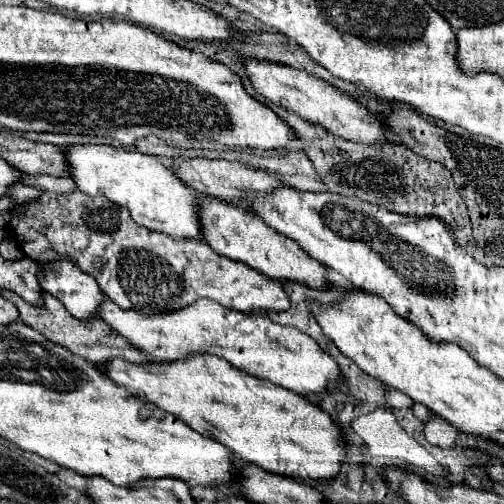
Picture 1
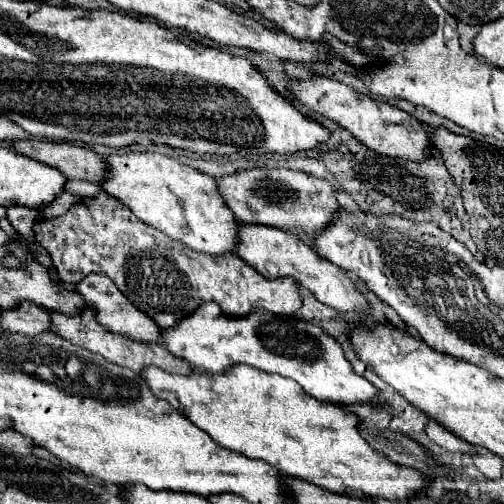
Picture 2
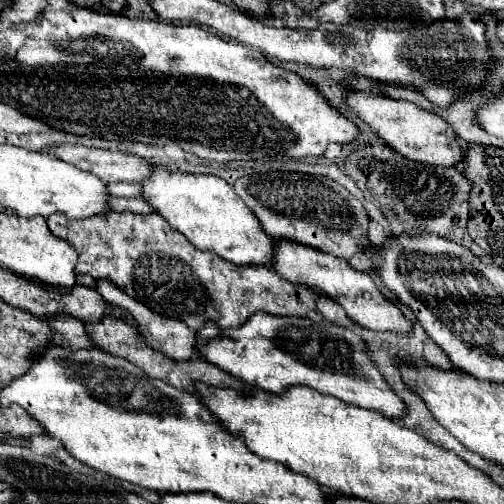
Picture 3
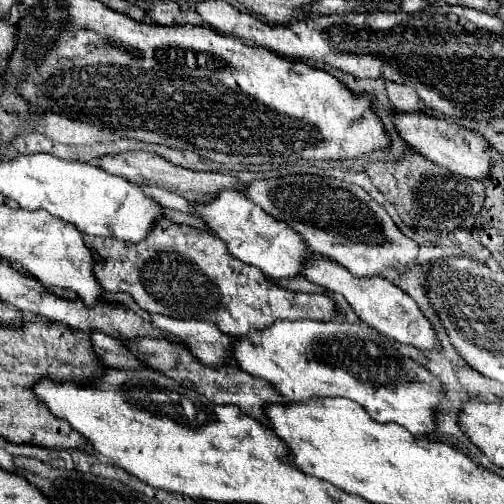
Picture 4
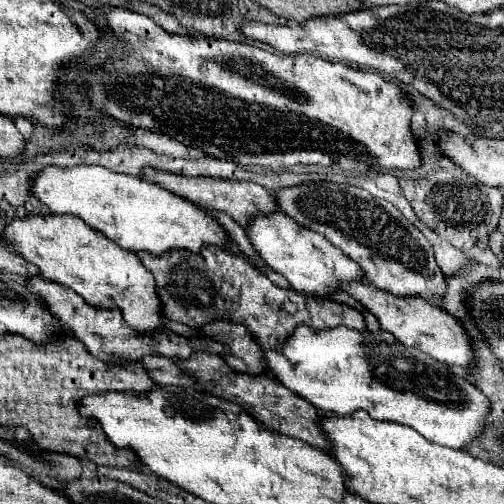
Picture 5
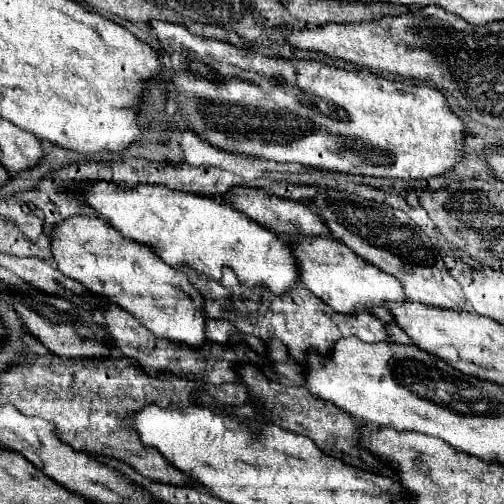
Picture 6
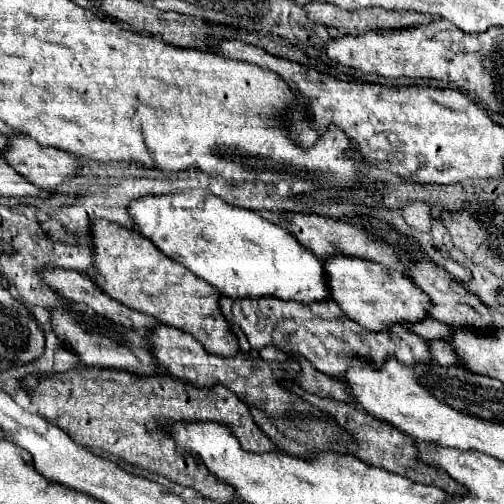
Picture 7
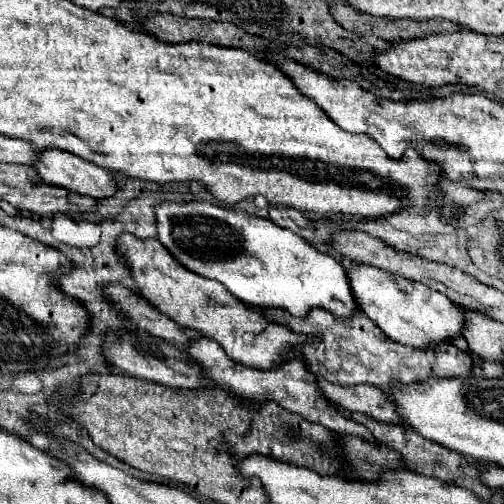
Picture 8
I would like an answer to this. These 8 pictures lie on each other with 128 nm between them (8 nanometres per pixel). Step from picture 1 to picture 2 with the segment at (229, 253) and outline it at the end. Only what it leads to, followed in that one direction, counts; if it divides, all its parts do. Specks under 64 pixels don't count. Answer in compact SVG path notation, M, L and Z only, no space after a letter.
M240 224L240 244L236 244L236 252L244 262L264 274L268 280L276 278L294 278L300 286L308 288L322 304L332 306L340 312L346 310L364 310L366 300L350 282L346 272L342 272L332 262L320 258L304 240L294 236L288 230L268 228L268 226L254 226L254 224Z

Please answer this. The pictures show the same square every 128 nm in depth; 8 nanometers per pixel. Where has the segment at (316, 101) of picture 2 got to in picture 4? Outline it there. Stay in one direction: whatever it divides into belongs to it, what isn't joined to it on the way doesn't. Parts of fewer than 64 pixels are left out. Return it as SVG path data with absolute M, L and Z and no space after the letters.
M392 112L390 116L392 116L392 122L394 122L400 138L404 142L408 142L408 146L414 152L422 154L430 162L434 162L442 168L448 168L450 172L456 172L460 176L468 176L474 180L486 180L488 178L490 150L488 150L486 140L482 136L478 136L476 132L472 132L472 130L468 130L456 122L428 116L424 112Z

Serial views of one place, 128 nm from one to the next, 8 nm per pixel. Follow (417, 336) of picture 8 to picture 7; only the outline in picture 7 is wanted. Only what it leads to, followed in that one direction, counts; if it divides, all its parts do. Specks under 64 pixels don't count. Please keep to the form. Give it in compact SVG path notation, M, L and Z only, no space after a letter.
M330 256L324 258L322 264L330 288L330 298L350 320L362 324L368 330L380 332L394 322L420 322L428 316L428 296L418 286L414 286L410 278L400 276L400 272L392 268L372 264L372 260L356 260L354 256Z

